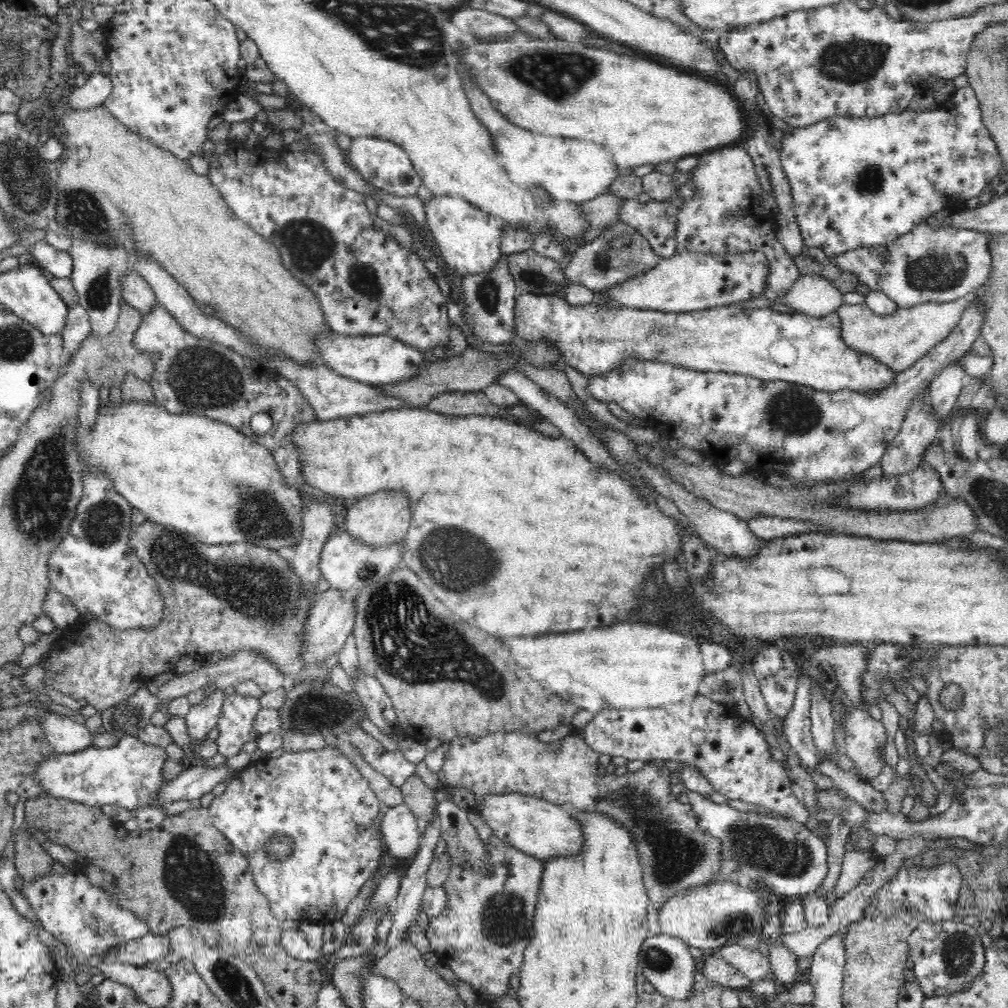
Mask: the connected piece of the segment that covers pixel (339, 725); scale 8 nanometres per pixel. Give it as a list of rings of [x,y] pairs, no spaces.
[[[329,680],[299,681],[286,690],[286,700],[278,708],[280,713],[280,728],[286,732],[302,732],[303,734],[320,734],[324,741],[338,738],[340,734],[350,734],[356,727],[361,727],[360,722],[367,718],[366,705],[361,701],[355,690],[342,691],[340,687]]]

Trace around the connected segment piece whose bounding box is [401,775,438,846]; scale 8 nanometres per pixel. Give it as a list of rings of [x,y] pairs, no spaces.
[[[412,776],[401,788],[403,804],[416,816],[418,829],[420,829],[420,842],[422,846],[425,841],[427,826],[434,822],[437,815],[438,802],[434,797],[434,790],[427,788],[420,776]]]

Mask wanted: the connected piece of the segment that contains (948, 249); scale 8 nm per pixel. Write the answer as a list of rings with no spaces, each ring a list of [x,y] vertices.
[[[916,225],[910,232],[892,240],[890,244],[860,247],[848,253],[836,255],[831,260],[841,272],[855,274],[859,282],[869,287],[870,291],[880,291],[886,294],[899,309],[927,302],[952,302],[976,294],[975,291],[981,288],[986,280],[989,280],[993,267],[986,242],[990,235],[992,234],[976,230]]]

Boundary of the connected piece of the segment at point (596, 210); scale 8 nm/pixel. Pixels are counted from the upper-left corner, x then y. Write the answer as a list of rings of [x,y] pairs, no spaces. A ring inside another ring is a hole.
[[[604,192],[592,200],[576,203],[576,205],[580,207],[580,215],[591,230],[608,227],[610,224],[618,222],[618,210],[620,210],[623,200],[618,196]]]

